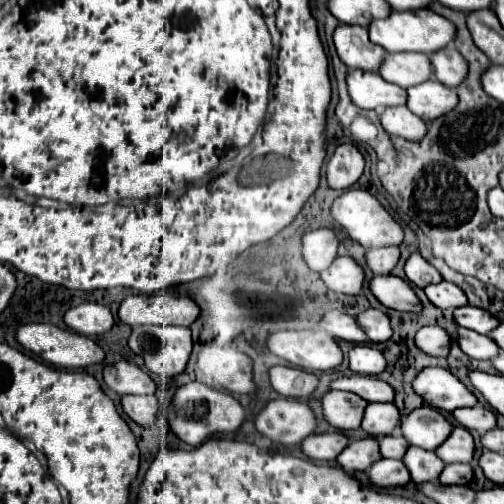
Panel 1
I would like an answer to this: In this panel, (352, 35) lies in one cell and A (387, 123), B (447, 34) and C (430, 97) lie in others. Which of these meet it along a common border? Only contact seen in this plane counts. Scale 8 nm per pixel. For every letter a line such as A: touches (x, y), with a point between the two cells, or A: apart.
A: apart
B: touches (374, 43)
C: apart

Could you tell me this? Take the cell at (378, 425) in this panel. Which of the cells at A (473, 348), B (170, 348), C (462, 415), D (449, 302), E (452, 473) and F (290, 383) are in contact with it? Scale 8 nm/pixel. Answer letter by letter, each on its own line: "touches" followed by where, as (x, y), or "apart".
A: apart
B: apart
C: apart
D: apart
E: apart
F: apart

